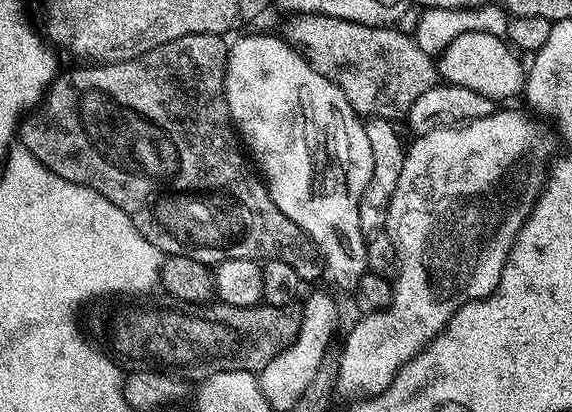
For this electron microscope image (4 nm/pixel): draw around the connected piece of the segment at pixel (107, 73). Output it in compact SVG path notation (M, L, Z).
M188 34L187 36L179 36L179 40L171 40L167 44L159 44L159 48L151 48L151 52L147 52L138 58L132 58L126 62L106 62L104 64L85 64L82 70L73 70L70 74L65 72L58 73L53 83L45 91L44 98L28 111L22 117L19 123L19 142L20 145L27 148L27 152L31 152L31 156L35 156L35 160L39 160L39 164L43 164L51 172L55 172L55 176L59 176L63 180L67 180L71 184L79 184L91 188L95 192L99 192L99 196L103 196L107 200L111 200L111 204L115 204L115 208L119 208L119 212L127 212L127 216L131 220L131 224L135 224L135 228L139 228L139 232L143 232L143 236L147 236L147 240L151 240L151 244L155 244L155 248L159 248L161 253L168 256L187 256L191 260L199 260L206 264L216 264L222 262L224 258L255 258L258 260L283 260L283 264L291 264L291 268L295 268L295 272L299 272L302 283L309 284L317 277L322 277L323 263L321 255L318 254L315 244L305 233L299 228L299 224L295 224L295 220L287 220L287 216L283 216L283 212L279 212L279 208L275 208L275 200L271 200L269 195L269 187L265 185L260 173L251 165L250 159L247 157L246 151L243 149L243 143L234 127L233 117L229 111L229 105L225 99L225 69L227 68L227 60L229 59L229 46L226 39L220 34Z

